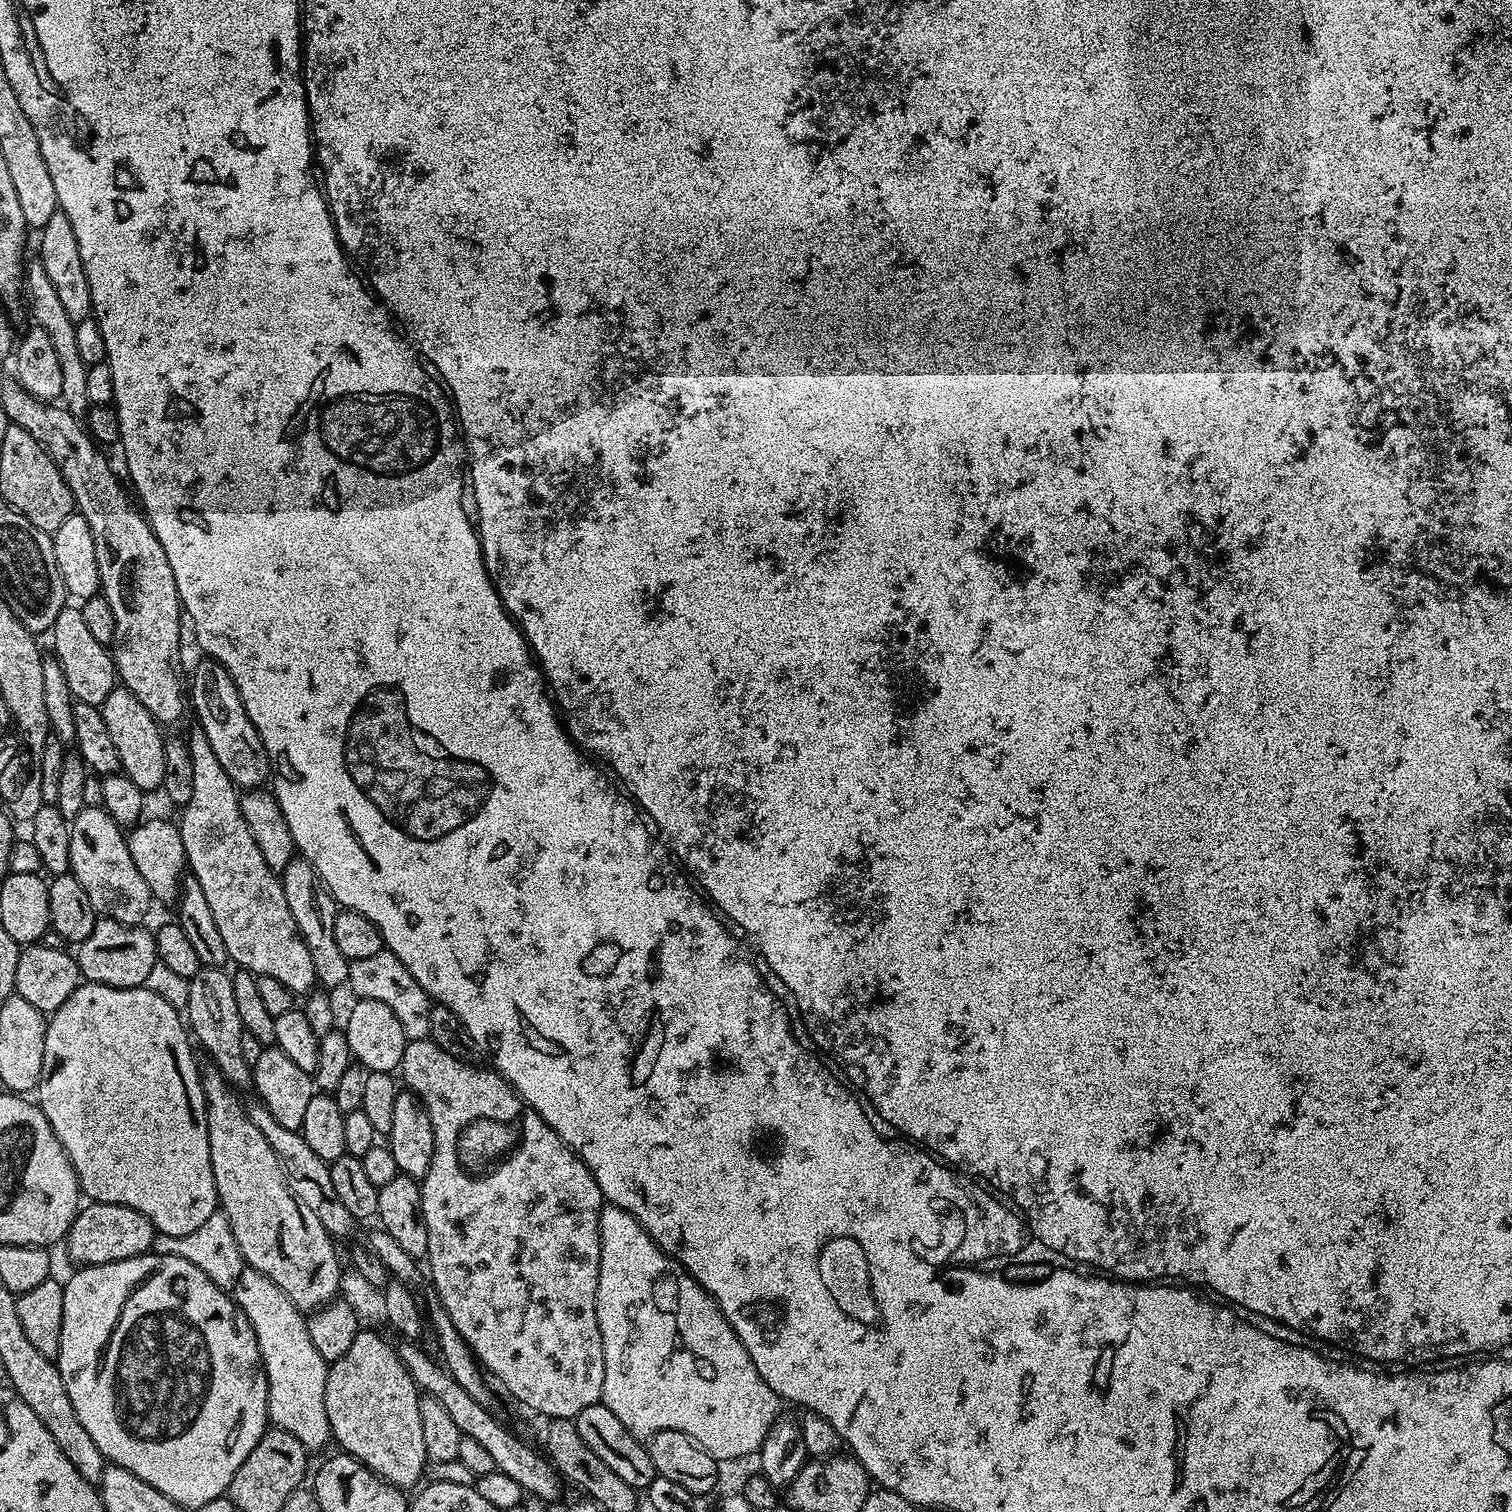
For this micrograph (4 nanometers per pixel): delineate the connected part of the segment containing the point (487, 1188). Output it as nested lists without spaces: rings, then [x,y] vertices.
[[[431,1039],[409,1040],[402,1054],[402,1062],[398,1069],[399,1079],[403,1087],[424,1101],[424,1107],[430,1114],[430,1126],[434,1126],[434,1158],[430,1162],[430,1170],[419,1181],[420,1209],[428,1231],[428,1255],[426,1268],[432,1271],[431,1287],[438,1294],[442,1306],[446,1306],[446,1314],[450,1314],[450,1322],[458,1326],[458,1334],[467,1342],[481,1369],[497,1385],[501,1384],[520,1404],[525,1404],[532,1412],[541,1412],[544,1418],[554,1420],[571,1420],[586,1406],[601,1403],[604,1394],[604,1351],[602,1350],[602,1334],[598,1330],[598,1314],[596,1313],[596,1295],[598,1294],[598,1274],[600,1273],[600,1209],[606,1201],[598,1182],[594,1182],[594,1174],[573,1154],[572,1149],[542,1122],[542,1118],[533,1108],[525,1107],[518,1125],[518,1143],[514,1151],[499,1161],[498,1166],[489,1176],[479,1180],[476,1176],[468,1176],[469,1169],[461,1163],[458,1150],[460,1135],[469,1123],[474,1120],[492,1119],[507,1121],[516,1116],[522,1109],[520,1095],[512,1089],[511,1084],[491,1067],[475,1068],[476,1064],[466,1060],[456,1060],[452,1054],[442,1050]]]

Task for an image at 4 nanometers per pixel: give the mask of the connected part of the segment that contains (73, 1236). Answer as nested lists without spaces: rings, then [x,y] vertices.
[[[88,1202],[77,1212],[66,1237],[68,1256],[73,1265],[109,1264],[126,1258],[143,1256],[152,1252],[152,1239],[158,1235],[152,1223],[138,1210],[121,1204],[98,1204]]]

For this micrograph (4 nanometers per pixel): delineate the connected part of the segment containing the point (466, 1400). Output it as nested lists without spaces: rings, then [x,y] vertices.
[[[404,1342],[401,1345],[398,1348],[400,1361],[404,1364],[412,1381],[416,1383],[417,1389],[423,1395],[434,1398],[442,1404],[450,1414],[451,1420],[458,1425],[460,1435],[464,1439],[479,1442],[490,1453],[490,1458],[494,1458],[494,1466],[499,1475],[509,1476],[522,1491],[529,1492],[530,1495],[537,1496],[540,1500],[559,1498],[562,1477],[539,1451],[536,1453],[528,1445],[523,1444],[514,1433],[508,1432],[506,1425],[499,1424],[492,1417],[493,1413],[489,1409],[474,1402],[474,1398],[470,1398],[470,1394],[466,1394],[466,1390],[462,1390],[462,1386],[458,1386],[458,1382],[454,1382],[454,1378],[441,1363],[436,1361],[435,1364],[419,1348],[421,1346],[419,1343]]]

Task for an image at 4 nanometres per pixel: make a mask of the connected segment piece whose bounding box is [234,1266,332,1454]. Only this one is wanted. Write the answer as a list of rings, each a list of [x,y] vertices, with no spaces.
[[[247,1266],[242,1270],[242,1278],[238,1278],[236,1283],[234,1299],[242,1314],[246,1314],[254,1330],[254,1338],[258,1342],[260,1361],[264,1363],[268,1383],[269,1421],[275,1427],[286,1430],[286,1434],[294,1434],[294,1438],[298,1438],[298,1442],[302,1442],[302,1446],[307,1448],[309,1453],[316,1454],[319,1448],[326,1447],[332,1440],[330,1422],[326,1418],[326,1378],[329,1361],[324,1360],[322,1354],[318,1354],[317,1348],[314,1347],[314,1342],[310,1342],[305,1313],[294,1306],[294,1302],[290,1302],[290,1298],[286,1298],[286,1294],[282,1294],[282,1290],[274,1286],[270,1278],[266,1278],[266,1274]]]

